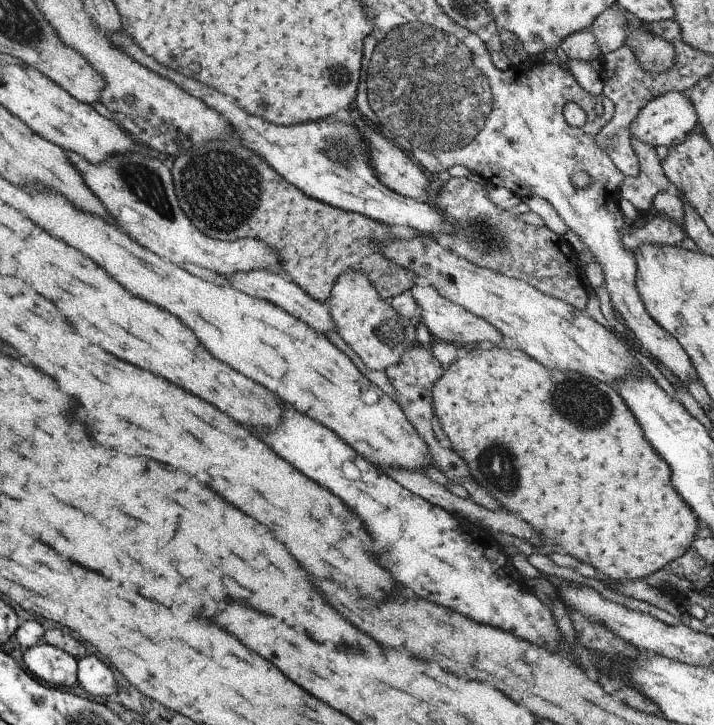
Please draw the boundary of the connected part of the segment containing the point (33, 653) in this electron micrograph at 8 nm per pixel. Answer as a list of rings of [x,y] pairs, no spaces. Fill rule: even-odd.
[[[51,644],[34,645],[23,652],[23,659],[34,678],[52,686],[72,686],[76,682],[76,660]]]

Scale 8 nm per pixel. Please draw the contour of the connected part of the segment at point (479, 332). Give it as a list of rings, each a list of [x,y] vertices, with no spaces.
[[[414,285],[411,288],[412,296],[422,308],[422,316],[417,322],[424,322],[436,340],[463,346],[472,342],[494,342],[496,346],[502,345],[503,334],[491,325],[485,318],[471,313],[458,303],[444,298],[432,285],[421,287]]]

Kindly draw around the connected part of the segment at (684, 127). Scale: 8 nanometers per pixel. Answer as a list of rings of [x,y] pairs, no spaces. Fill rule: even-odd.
[[[670,91],[652,99],[637,114],[631,126],[632,135],[654,148],[663,146],[670,148],[682,144],[698,122],[695,106],[688,92]]]

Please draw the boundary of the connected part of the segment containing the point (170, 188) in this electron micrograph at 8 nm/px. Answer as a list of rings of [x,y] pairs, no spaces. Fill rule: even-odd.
[[[67,151],[75,167],[83,174],[87,185],[105,204],[109,213],[116,218],[118,228],[126,230],[138,244],[161,255],[176,266],[196,264],[224,276],[247,273],[257,269],[284,273],[279,252],[264,241],[242,237],[233,241],[223,241],[204,234],[190,220],[178,200],[173,173],[154,153],[124,153],[108,161],[94,165],[82,155]]]

